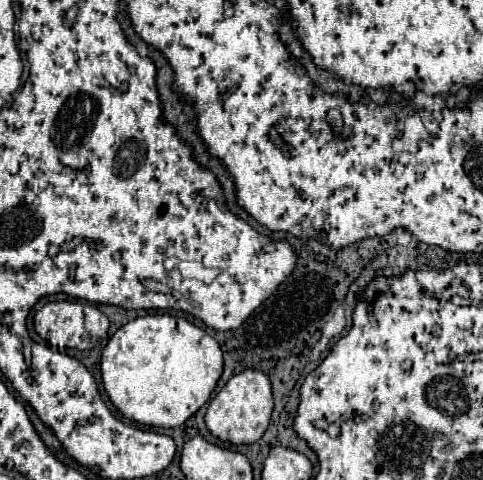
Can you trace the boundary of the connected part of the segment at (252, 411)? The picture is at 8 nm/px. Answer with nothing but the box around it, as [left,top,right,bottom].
[205,370,273,444]

